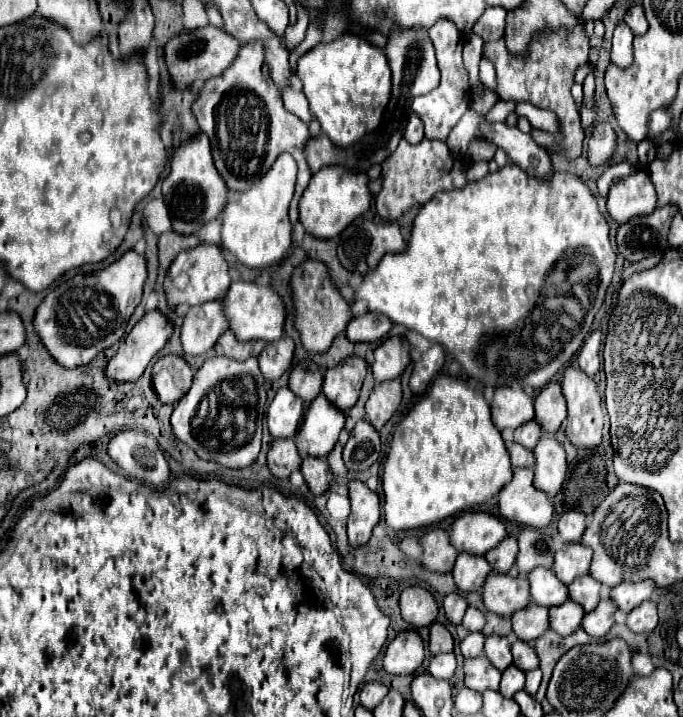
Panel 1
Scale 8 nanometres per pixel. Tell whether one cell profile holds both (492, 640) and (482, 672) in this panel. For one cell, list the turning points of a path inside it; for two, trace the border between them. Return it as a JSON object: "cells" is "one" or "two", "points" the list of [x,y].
{"cells":"two","points":[[483,654],[488,659],[488,662],[492,665],[492,668],[498,669],[500,672],[502,672]]}

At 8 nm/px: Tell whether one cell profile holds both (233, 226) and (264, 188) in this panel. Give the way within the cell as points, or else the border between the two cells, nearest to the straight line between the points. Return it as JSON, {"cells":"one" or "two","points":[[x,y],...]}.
{"cells":"one","points":[[267,207]]}

